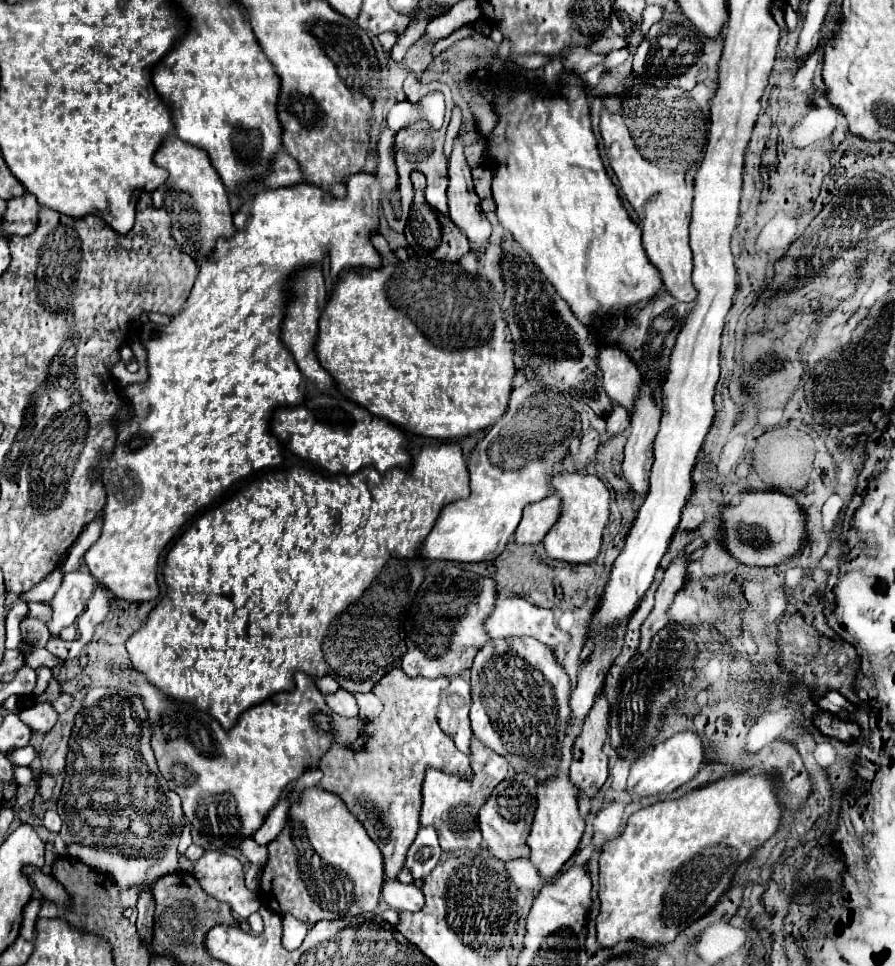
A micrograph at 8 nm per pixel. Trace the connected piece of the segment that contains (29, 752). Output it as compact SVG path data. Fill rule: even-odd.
M25 746L25 748L19 748L19 750L13 750L9 754L9 760L13 766L27 766L29 762L33 762L33 758L37 756L37 752L31 748L31 746Z

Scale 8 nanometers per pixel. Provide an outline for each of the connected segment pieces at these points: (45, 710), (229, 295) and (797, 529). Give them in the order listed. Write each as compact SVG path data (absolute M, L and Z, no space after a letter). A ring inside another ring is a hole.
M43 702L43 704L35 704L31 708L21 710L19 718L33 730L33 734L45 734L55 726L57 712L49 702Z
M381 130L379 138L377 138L377 146L381 146L381 164L377 166L377 174L371 174L371 176L363 174L363 180L367 180L367 182L363 182L363 198L351 198L351 196L349 198L335 198L331 204L325 204L323 198L321 198L321 194L323 194L321 188L315 186L315 184L307 184L307 182L287 186L287 188L277 188L277 190L263 190L263 192L255 194L255 198L251 202L243 204L233 214L235 234L231 238L219 238L211 256L207 256L201 262L199 276L195 280L195 286L193 286L191 296L185 302L183 310L179 314L175 314L167 326L159 326L159 328L153 326L153 336L151 336L149 342L145 342L145 348L149 352L149 378L143 384L129 384L129 386L121 388L123 402L127 402L127 406L131 406L131 410L123 410L123 414L115 414L115 426L119 426L115 450L109 456L103 454L103 458L99 460L95 470L91 472L91 480L97 480L101 476L105 492L107 492L107 502L105 502L105 508L103 508L101 536L87 550L85 566L89 568L91 576L107 592L113 594L113 598L127 600L127 602L145 602L145 600L157 598L157 594L159 594L157 560L159 560L159 554L163 552L163 548L169 544L169 540L181 530L181 526L189 518L193 518L199 510L213 504L239 478L245 478L251 472L267 468L267 466L279 466L283 462L281 442L273 434L269 434L269 418L271 418L275 408L297 406L303 400L303 390L301 390L303 388L303 374L299 372L299 368L293 360L293 354L287 350L287 346L283 346L283 342L279 338L281 336L283 312L285 312L285 306L287 306L287 278L299 266L323 262L325 254L331 254L331 276L333 276L333 280L345 268L355 268L355 266L377 266L379 268L381 266L381 256L371 246L369 234L373 234L377 230L377 224L379 224L379 208L381 208L379 196L389 194L391 190L397 188L397 172L395 172L395 162L393 162L393 152L391 152L393 150L393 136L395 136L393 130Z
M751 490L737 506L725 506L721 514L723 542L727 552L747 566L775 566L799 554L805 538L805 514L801 506L781 492Z

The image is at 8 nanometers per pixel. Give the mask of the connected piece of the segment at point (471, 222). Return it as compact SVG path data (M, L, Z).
M455 140L453 152L449 158L449 218L455 222L457 228L463 230L463 234L483 246L487 244L487 238L491 234L491 224L487 216L481 212L481 198L473 190L471 180L471 168L467 166L467 160L463 156L463 144Z

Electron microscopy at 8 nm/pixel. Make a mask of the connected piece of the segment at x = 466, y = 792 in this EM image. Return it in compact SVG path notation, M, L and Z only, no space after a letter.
M477 738L471 740L469 760L473 770L469 780L433 768L427 768L427 776L423 778L423 806L419 820L423 826L433 826L437 830L439 844L445 852L469 852L479 848L483 838L477 822L477 812L483 806L485 798L491 796L491 790L509 774L507 760L493 750L487 750L487 746L483 746L483 742L479 742Z

